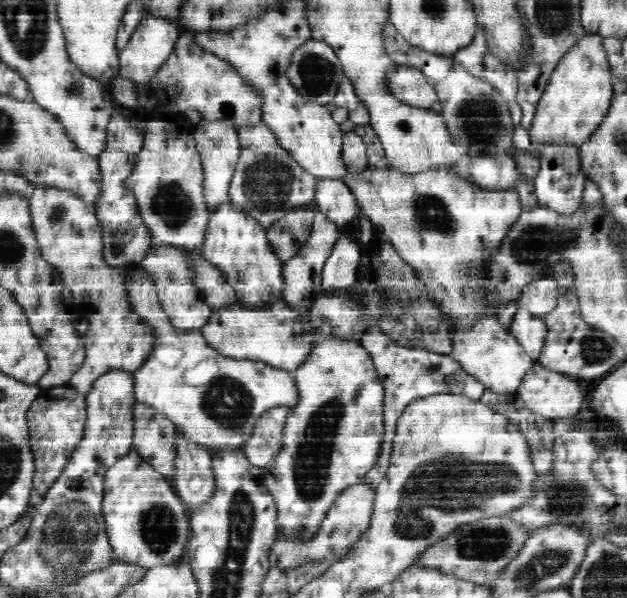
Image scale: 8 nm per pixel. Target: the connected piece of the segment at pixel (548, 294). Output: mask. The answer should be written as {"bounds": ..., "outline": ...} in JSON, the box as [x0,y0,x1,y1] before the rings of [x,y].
{"bounds":[519,277,562,316],"outline":[[[544,277],[530,283],[519,298],[519,304],[537,316],[550,313],[556,306],[562,290],[554,277]]]}

